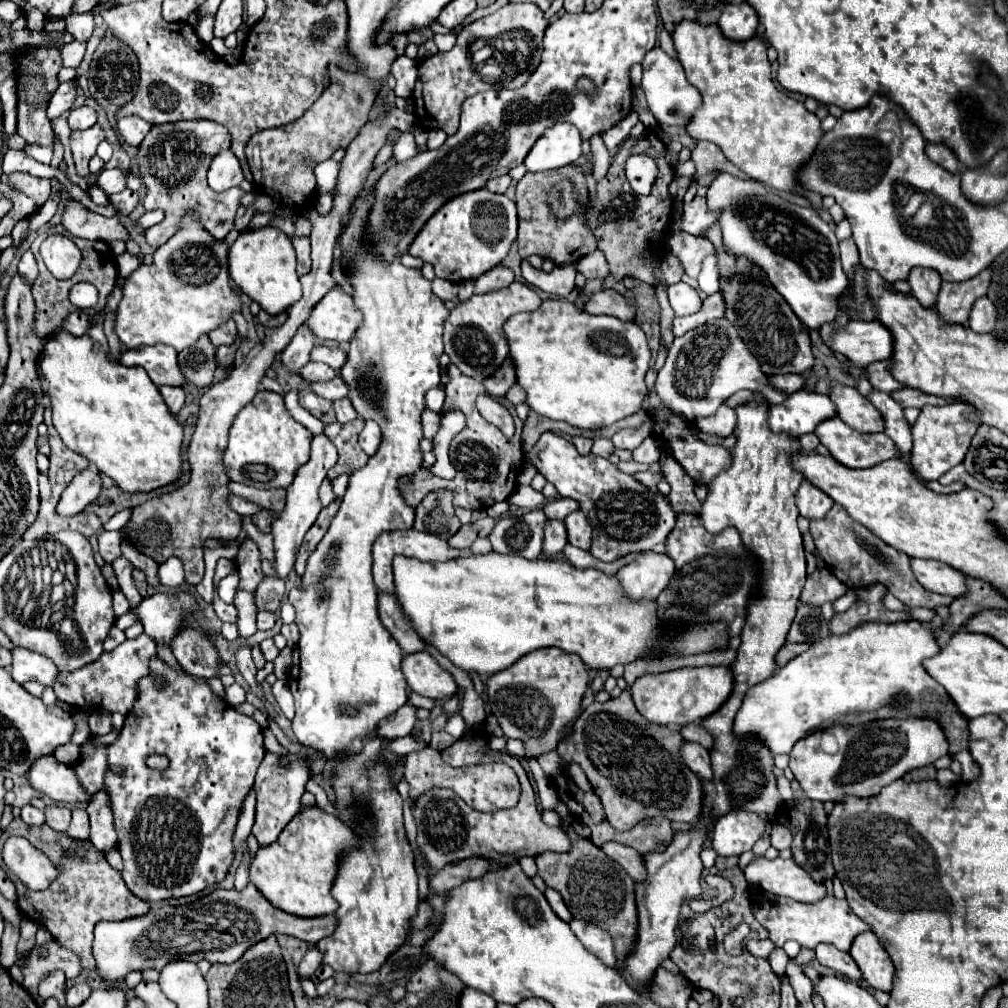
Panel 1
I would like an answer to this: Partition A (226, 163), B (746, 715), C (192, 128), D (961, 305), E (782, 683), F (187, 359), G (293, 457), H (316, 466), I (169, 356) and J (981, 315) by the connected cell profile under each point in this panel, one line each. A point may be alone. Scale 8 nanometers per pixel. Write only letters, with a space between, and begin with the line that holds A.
A
B E
C
D
F
G
H
I
J

